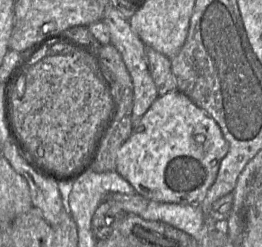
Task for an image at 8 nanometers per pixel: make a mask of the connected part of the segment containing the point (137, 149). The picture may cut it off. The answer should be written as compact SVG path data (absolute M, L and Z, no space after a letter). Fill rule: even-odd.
M175 90L159 96L133 128L117 153L116 172L151 201L200 206L228 150L216 121Z

